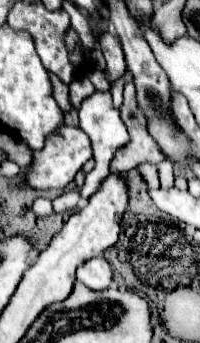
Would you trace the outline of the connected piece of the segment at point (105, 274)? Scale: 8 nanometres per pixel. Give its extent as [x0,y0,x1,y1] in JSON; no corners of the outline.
[76,256,112,290]

